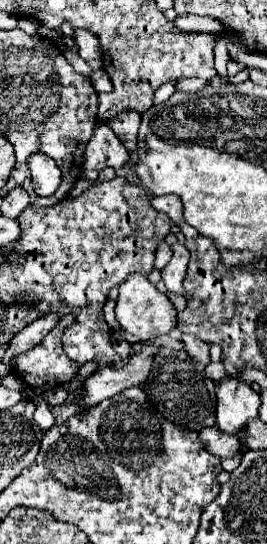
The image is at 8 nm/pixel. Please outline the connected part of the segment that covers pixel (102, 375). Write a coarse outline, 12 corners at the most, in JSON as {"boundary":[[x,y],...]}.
{"boundary":[[145,345],[123,367],[93,373],[77,401],[91,409],[149,377],[155,345]]}

